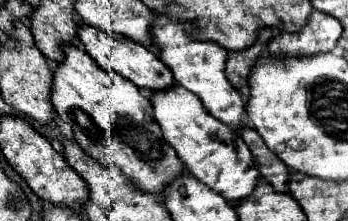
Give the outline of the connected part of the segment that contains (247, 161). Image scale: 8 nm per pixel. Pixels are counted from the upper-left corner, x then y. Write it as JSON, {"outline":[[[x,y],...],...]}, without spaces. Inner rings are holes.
{"outline":[[[179,84],[169,92],[155,92],[151,96],[151,102],[155,120],[159,122],[165,140],[175,148],[189,174],[219,192],[229,202],[239,202],[253,194],[261,174],[253,164],[253,156],[247,144],[233,128],[213,118],[203,108],[201,100]]]}

